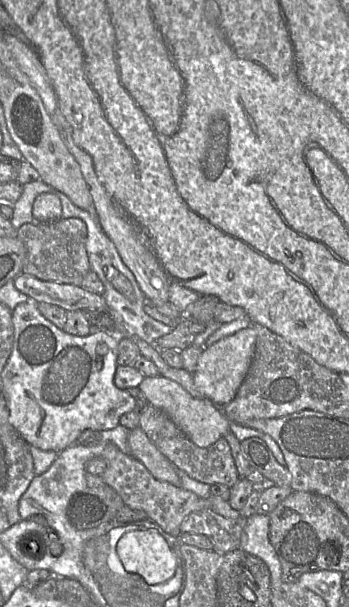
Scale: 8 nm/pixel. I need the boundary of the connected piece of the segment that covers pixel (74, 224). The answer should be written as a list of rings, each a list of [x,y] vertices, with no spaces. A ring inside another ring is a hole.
[[[78,218],[59,219],[54,222],[32,222],[16,230],[16,237],[26,247],[27,257],[22,273],[43,281],[81,286],[91,270],[86,251],[87,227]]]

